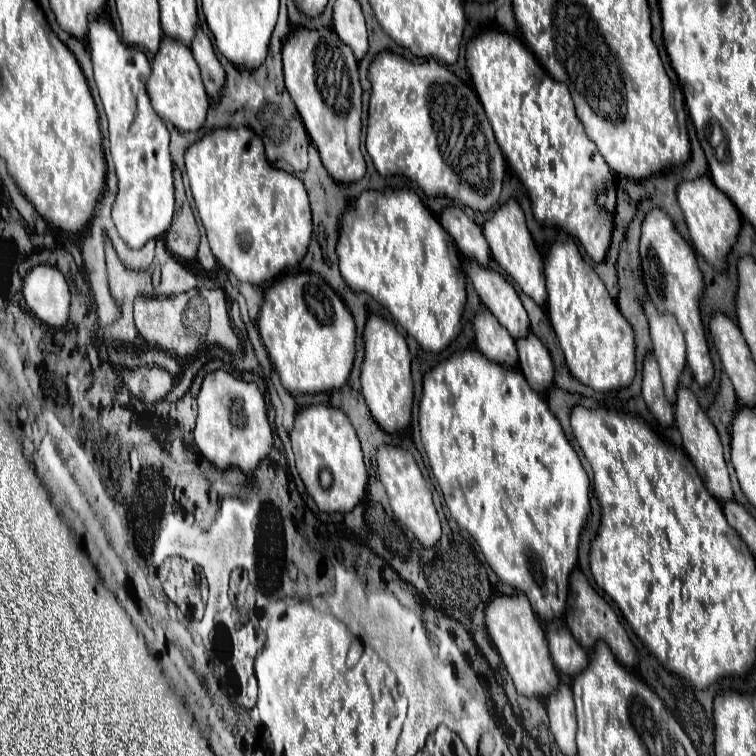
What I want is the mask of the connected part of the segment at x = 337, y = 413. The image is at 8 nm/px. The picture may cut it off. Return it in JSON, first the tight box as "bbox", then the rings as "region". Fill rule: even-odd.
{"bbox":[289,404,367,512],"region":[[[325,404],[307,406],[295,416],[293,430],[289,432],[293,452],[295,452],[295,464],[297,472],[323,512],[351,512],[359,500],[365,496],[367,490],[367,468],[363,462],[363,452],[359,446],[359,438],[349,422],[349,418],[341,410],[333,410]],[[327,468],[333,476],[333,482],[327,490],[319,484],[319,472]]]}

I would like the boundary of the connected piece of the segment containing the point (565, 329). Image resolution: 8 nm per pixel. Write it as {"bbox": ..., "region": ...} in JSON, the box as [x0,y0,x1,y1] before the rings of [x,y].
{"bbox":[545,242,635,392],"region":[[[557,242],[551,246],[545,278],[549,296],[547,314],[571,374],[593,390],[607,392],[627,388],[635,376],[635,340],[631,324],[607,294],[597,272],[583,262],[583,256],[573,242]]]}

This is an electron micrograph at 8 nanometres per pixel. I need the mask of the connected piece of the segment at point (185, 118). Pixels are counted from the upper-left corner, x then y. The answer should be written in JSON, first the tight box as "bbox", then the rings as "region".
{"bbox":[147,36,211,132],"region":[[[163,36],[161,48],[151,66],[151,78],[149,78],[147,90],[149,90],[153,110],[165,122],[171,122],[179,132],[195,132],[203,126],[211,100],[203,88],[199,66],[195,62],[191,50],[185,44]]]}

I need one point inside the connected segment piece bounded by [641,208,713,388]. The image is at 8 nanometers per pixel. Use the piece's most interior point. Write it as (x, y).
(674, 282)

